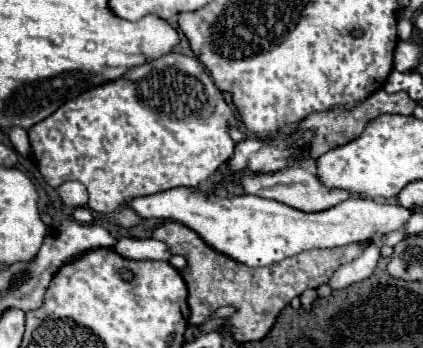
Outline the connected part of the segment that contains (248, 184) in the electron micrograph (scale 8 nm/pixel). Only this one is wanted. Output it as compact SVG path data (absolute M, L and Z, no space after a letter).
M300 165L296 167L290 167L290 169L282 169L278 173L270 173L270 175L254 175L254 173L244 173L240 177L242 181L242 187L248 195L258 195L258 197L266 197L266 199L272 199L272 201L278 201L278 203L284 203L288 207L294 207L294 209L300 209L300 211L306 211L306 213L312 213L312 211L324 211L328 207L334 207L336 203L344 201L350 197L350 193L346 191L340 191L340 189L326 189L314 173L308 173L306 169L302 169Z

